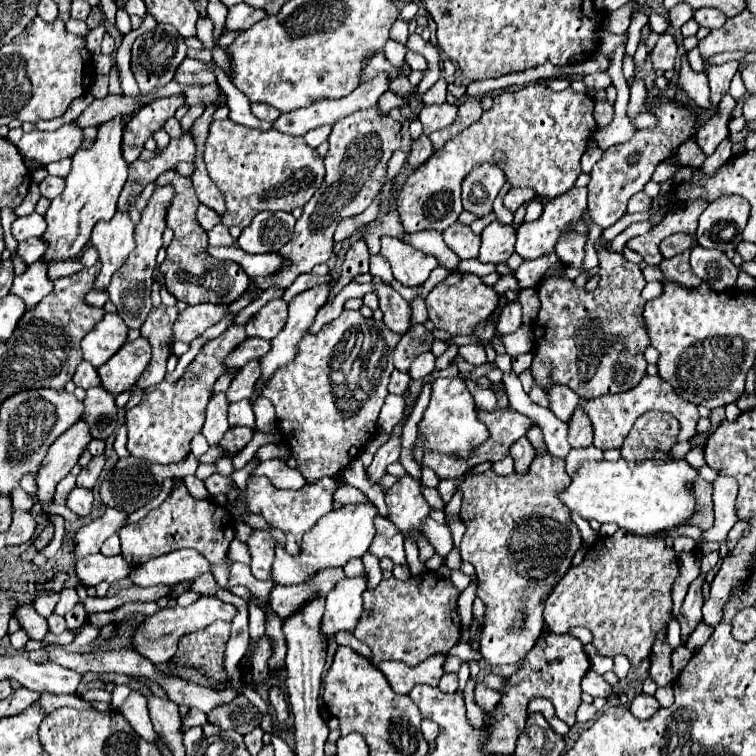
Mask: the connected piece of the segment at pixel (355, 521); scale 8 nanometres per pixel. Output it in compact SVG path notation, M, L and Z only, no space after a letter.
M373 503L367 505L345 505L341 511L331 511L329 515L321 517L321 523L305 535L301 541L301 551L297 557L287 555L284 548L275 541L275 561L271 567L271 581L275 585L299 585L313 579L319 571L327 567L345 567L345 563L353 557L361 557L375 535L373 519L377 517L377 507Z

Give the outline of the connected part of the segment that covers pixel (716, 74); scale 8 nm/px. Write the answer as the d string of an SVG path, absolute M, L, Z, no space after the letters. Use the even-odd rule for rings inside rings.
M727 61L723 65L709 65L705 73L709 73L709 87L711 87L711 99L713 105L719 105L721 97L729 91L731 77L737 73L737 61Z

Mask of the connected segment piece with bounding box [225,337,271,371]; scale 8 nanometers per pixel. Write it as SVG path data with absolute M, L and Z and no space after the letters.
M247 337L227 359L227 369L235 371L241 369L245 363L249 363L251 359L259 359L263 355L267 355L267 351L271 351L271 341L265 339L257 339L257 337Z

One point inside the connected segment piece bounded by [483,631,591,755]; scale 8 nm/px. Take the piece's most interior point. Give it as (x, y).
(553, 669)

